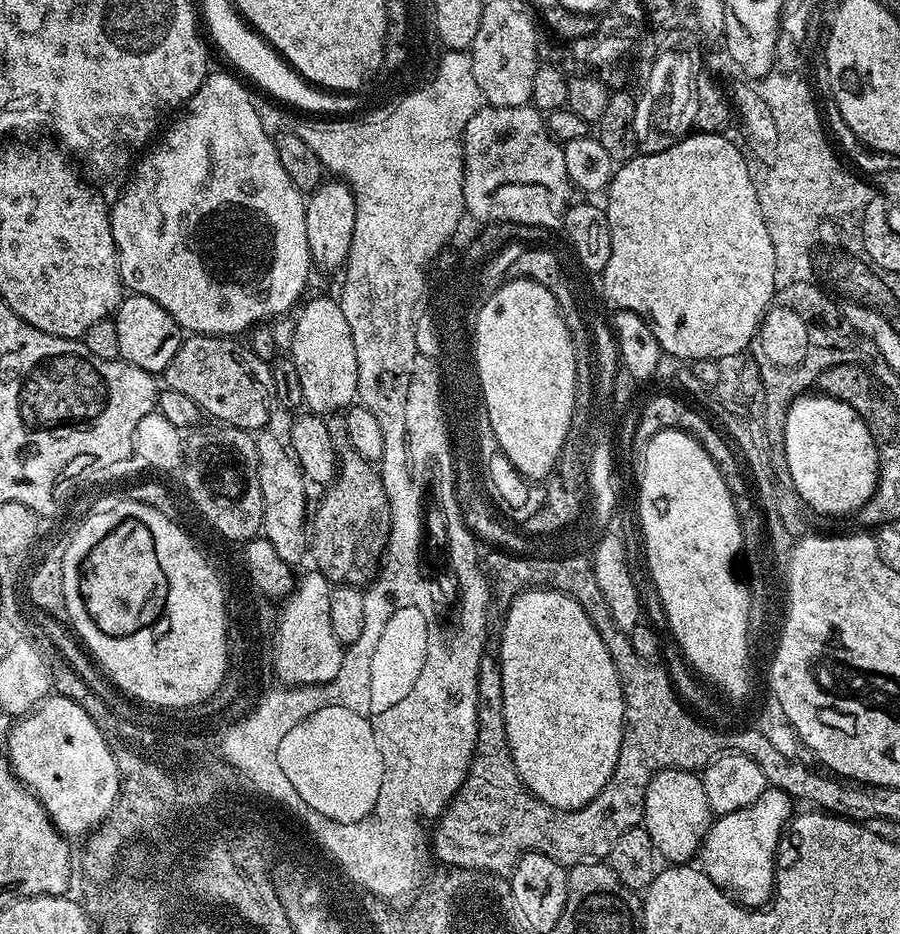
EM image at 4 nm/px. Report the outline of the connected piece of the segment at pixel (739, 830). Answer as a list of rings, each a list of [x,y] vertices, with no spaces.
[[[769,786],[758,802],[713,819],[700,846],[699,867],[718,887],[735,893],[744,907],[753,910],[765,907],[776,887],[776,851],[793,815],[792,797],[780,788]]]

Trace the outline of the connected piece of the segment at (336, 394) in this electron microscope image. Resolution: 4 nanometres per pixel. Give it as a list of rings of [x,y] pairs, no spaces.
[[[314,298],[306,304],[294,326],[290,358],[297,368],[300,396],[306,400],[307,409],[326,416],[349,407],[357,397],[357,350],[337,299]]]

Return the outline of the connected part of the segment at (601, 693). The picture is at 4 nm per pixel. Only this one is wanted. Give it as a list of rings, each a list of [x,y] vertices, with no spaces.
[[[537,586],[527,592],[521,592],[511,601],[508,617],[504,620],[504,633],[500,636],[500,677],[502,678],[502,706],[504,707],[504,721],[506,722],[506,738],[510,746],[510,754],[514,766],[518,770],[520,780],[542,802],[555,808],[580,808],[590,803],[602,786],[614,774],[614,766],[618,762],[618,754],[624,737],[624,695],[618,678],[618,670],[610,658],[610,650],[606,650],[606,642],[602,642],[600,631],[592,624],[592,619],[578,606],[573,596],[548,586]]]

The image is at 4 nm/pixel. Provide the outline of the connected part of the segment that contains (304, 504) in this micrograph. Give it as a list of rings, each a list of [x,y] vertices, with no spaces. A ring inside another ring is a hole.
[[[261,430],[255,433],[255,437],[260,459],[258,482],[262,482],[264,499],[263,539],[268,540],[270,546],[274,546],[274,551],[281,556],[282,562],[299,566],[310,552],[310,532],[306,527],[310,520],[309,485],[289,445],[279,435],[271,430]]]

